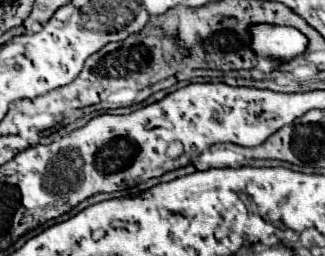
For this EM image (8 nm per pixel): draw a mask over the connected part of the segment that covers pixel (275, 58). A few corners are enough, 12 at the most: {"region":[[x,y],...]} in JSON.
{"region":[[252,24],[250,50],[274,66],[308,46],[288,26]]}

